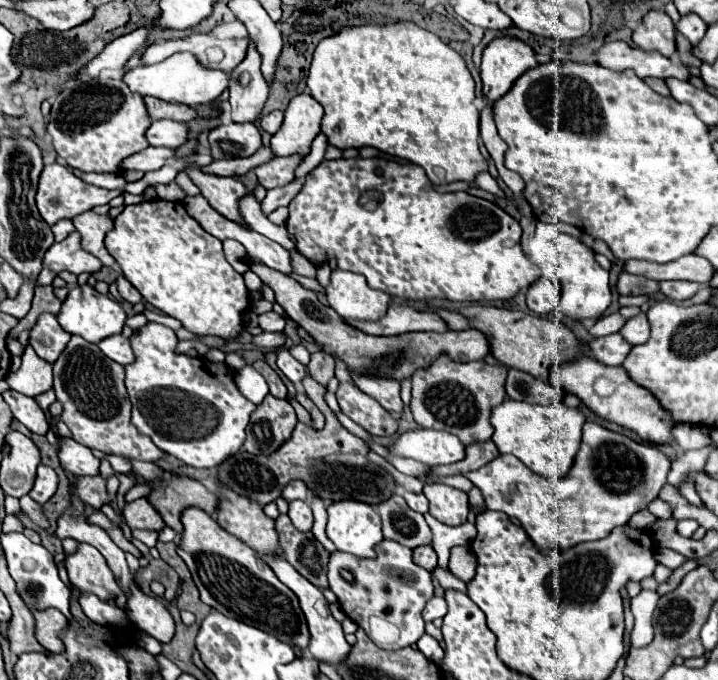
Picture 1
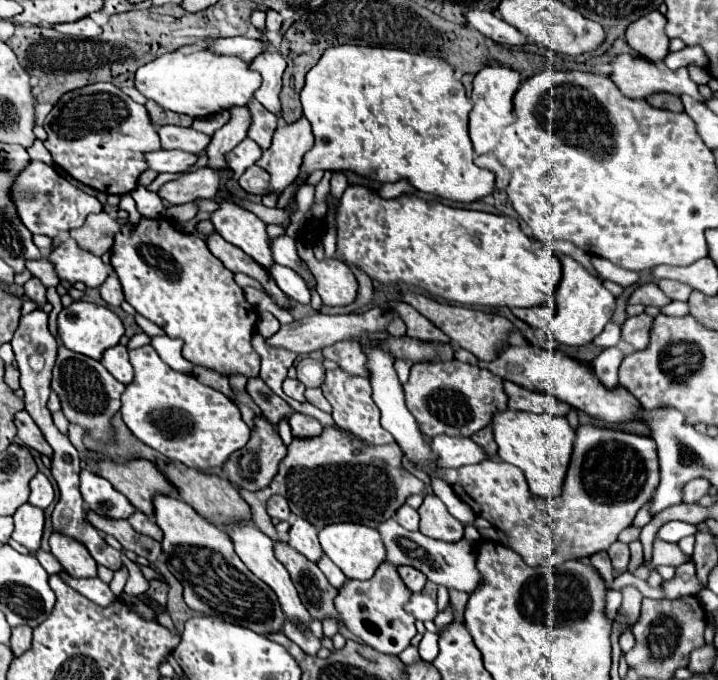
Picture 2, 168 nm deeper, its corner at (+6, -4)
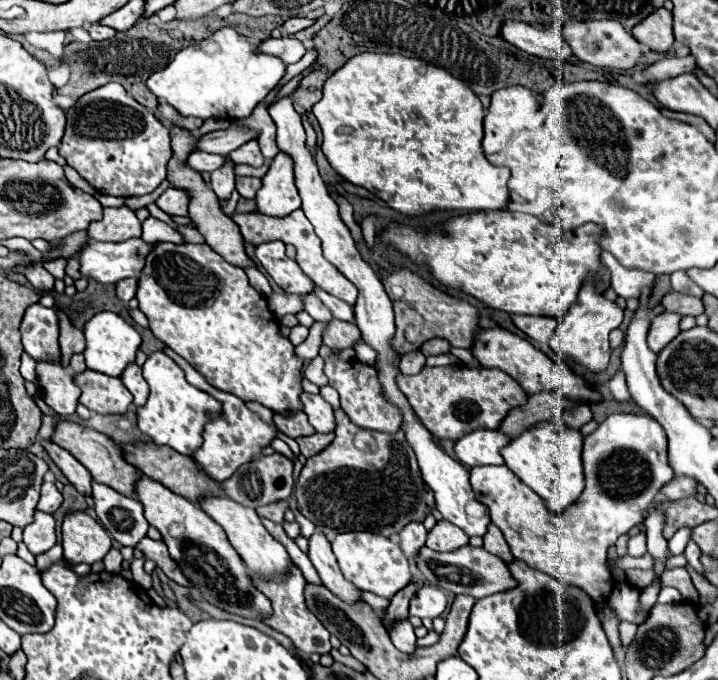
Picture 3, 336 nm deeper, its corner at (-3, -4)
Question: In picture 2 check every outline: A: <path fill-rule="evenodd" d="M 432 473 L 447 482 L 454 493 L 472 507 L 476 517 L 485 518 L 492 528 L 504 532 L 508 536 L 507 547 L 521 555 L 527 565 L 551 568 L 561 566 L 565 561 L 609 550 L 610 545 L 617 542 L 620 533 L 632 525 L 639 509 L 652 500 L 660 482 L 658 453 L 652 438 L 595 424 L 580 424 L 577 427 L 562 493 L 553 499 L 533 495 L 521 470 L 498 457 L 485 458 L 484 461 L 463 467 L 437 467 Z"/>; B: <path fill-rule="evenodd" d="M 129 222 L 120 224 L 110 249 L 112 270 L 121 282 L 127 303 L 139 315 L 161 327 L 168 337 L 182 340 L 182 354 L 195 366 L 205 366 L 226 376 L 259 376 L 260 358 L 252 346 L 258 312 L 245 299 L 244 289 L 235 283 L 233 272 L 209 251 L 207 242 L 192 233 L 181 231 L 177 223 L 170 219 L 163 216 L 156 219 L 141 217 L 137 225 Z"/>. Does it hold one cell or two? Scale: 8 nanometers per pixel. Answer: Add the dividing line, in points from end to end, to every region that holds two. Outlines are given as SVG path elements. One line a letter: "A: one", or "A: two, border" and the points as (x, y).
A: one
B: one

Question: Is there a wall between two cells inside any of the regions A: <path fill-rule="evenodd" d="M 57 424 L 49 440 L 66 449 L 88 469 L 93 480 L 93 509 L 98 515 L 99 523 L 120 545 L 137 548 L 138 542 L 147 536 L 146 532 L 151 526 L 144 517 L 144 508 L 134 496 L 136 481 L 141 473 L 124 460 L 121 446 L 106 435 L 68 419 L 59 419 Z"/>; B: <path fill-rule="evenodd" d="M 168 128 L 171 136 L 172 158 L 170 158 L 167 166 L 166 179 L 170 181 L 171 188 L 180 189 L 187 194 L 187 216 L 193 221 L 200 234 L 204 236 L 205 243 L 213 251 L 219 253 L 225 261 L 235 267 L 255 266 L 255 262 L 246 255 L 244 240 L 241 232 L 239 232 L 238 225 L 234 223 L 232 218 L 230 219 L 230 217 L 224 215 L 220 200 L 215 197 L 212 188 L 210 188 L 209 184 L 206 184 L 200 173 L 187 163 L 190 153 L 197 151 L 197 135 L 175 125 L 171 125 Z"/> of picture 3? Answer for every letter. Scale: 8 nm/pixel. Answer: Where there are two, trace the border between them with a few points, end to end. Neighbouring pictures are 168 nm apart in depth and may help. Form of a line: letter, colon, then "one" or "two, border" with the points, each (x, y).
A: two, border (93, 482), (105, 484), (119, 492), (133, 496)
B: one

